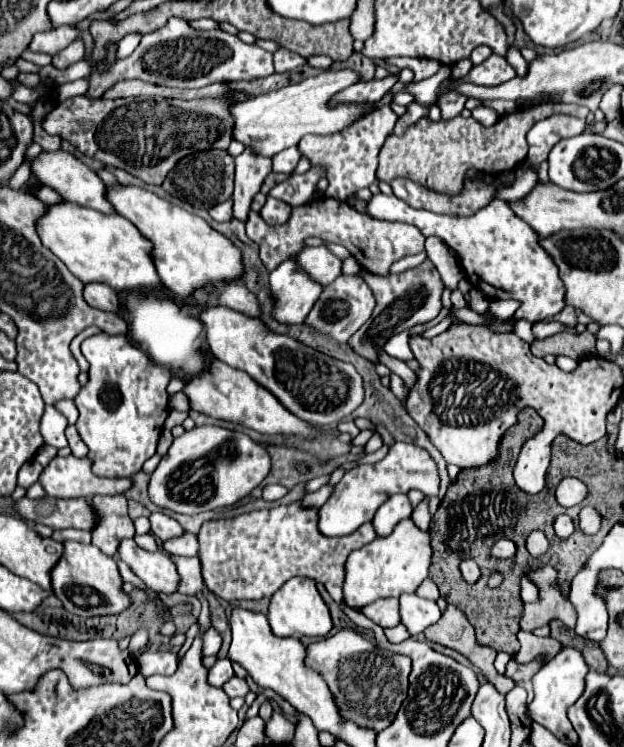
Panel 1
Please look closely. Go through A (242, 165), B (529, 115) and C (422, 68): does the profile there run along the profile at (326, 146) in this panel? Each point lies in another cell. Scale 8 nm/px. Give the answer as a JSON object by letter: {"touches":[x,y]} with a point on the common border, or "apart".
{"A":"apart","B":{"touches":[378,155]},"C":"apart"}

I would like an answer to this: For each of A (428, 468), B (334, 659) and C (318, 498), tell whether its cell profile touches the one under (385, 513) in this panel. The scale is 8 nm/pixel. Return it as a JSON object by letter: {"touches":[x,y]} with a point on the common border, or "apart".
{"A":{"touches":[386,500]},"B":"apart","C":"apart"}

